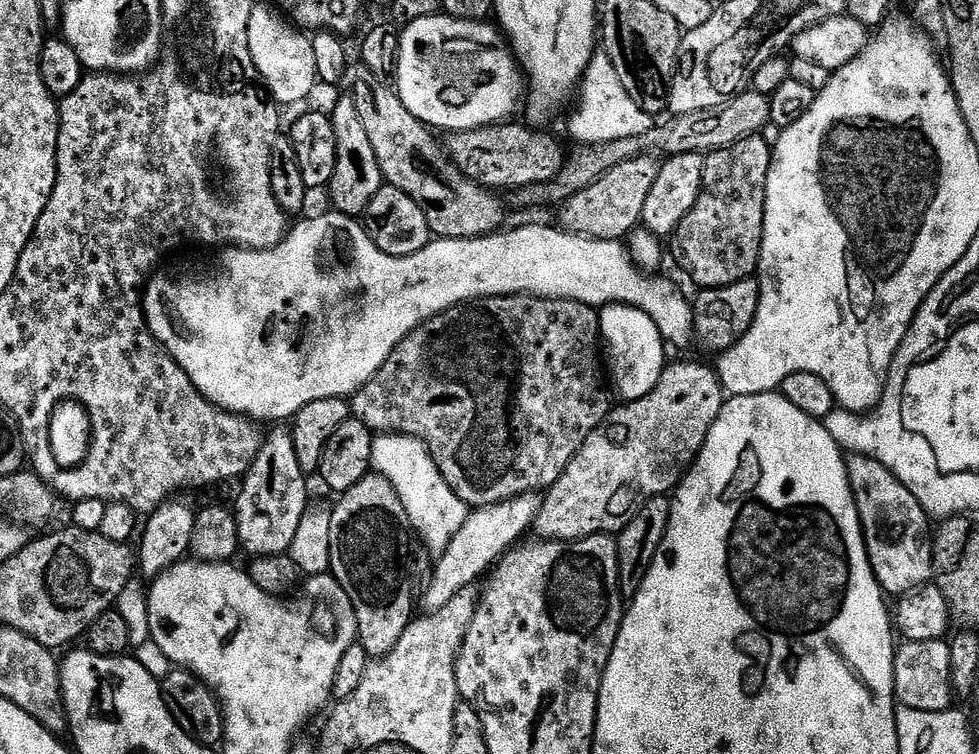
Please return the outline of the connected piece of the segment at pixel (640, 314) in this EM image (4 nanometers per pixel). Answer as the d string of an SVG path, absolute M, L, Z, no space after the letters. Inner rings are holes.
M606 304L599 309L599 314L600 334L606 349L606 368L614 392L616 387L615 395L620 395L624 402L646 398L658 386L666 367L666 342L658 326L654 326L654 318L650 318L650 314L641 308L631 308L629 304Z

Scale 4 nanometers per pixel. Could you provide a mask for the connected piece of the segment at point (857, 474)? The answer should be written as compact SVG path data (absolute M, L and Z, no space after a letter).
M851 455L847 462L866 550L877 582L889 597L895 598L923 589L934 576L934 532L928 529L928 513L900 479L877 462Z

